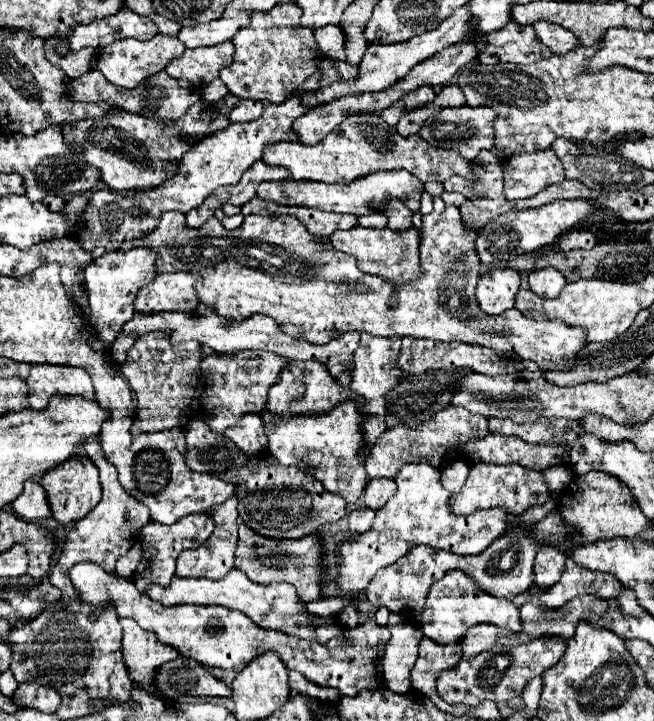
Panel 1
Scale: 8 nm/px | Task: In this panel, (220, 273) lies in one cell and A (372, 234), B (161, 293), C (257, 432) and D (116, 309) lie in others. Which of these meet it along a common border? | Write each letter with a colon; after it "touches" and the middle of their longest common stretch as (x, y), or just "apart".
A: touches (376, 274)
B: touches (193, 285)
C: apart
D: touches (146, 247)

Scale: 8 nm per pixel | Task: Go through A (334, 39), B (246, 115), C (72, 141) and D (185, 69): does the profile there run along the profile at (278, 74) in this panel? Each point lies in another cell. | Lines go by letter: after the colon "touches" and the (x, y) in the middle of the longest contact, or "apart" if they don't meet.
A: touches (317, 45)
B: touches (253, 99)
C: touches (235, 95)
D: touches (231, 59)

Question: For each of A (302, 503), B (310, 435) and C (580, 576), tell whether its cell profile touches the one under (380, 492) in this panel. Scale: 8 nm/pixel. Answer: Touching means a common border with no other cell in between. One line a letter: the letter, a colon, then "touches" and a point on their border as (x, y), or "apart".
A: apart
B: touches (363, 489)
C: apart

